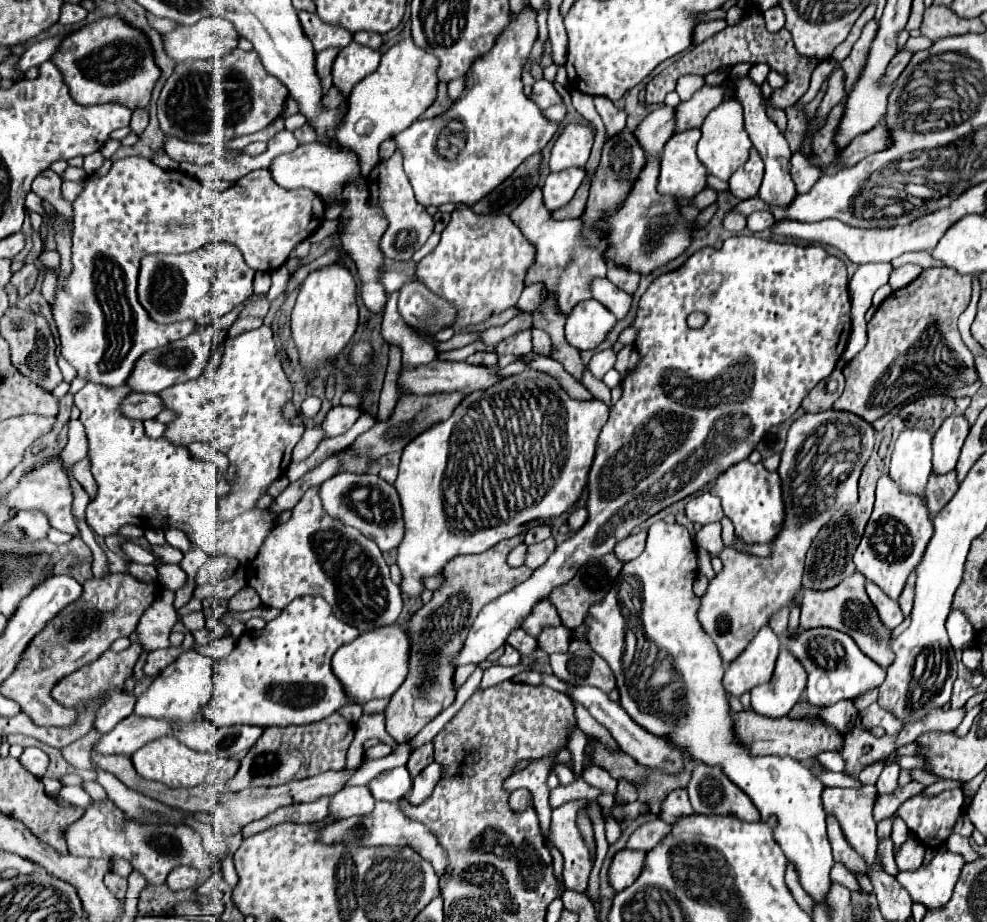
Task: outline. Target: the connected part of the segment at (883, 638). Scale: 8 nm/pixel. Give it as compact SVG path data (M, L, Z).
M855 572L853 576L845 578L835 588L829 588L825 592L815 592L811 588L803 590L803 602L801 602L801 628L835 628L845 634L849 634L863 654L867 654L871 660L875 660L881 668L887 668L893 662L893 650L889 644L891 632L881 624L867 592L865 592L865 578Z

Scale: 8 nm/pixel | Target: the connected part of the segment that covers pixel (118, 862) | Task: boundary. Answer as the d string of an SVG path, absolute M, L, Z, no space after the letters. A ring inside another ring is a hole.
M113 856L111 858L112 862L112 871L117 873L119 876L127 878L131 871L133 870L131 864L126 860L122 858L119 858L117 856Z

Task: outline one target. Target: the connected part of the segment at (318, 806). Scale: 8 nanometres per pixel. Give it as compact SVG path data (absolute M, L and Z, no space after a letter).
M329 798L315 800L315 802L309 802L309 804L291 804L291 806L285 806L285 808L277 808L269 816L247 824L243 828L243 836L247 838L247 836L251 836L255 832L263 832L263 830L267 830L271 826L277 826L281 822L295 822L295 824L319 822L319 820L327 818L327 814L329 814L327 804L329 804Z

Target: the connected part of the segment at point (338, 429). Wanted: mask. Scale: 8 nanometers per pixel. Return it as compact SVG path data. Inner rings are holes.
M333 406L327 412L321 428L323 428L327 438L339 436L339 434L347 432L355 424L355 420L359 416L361 416L361 410L357 410L357 408L351 408L351 406Z

